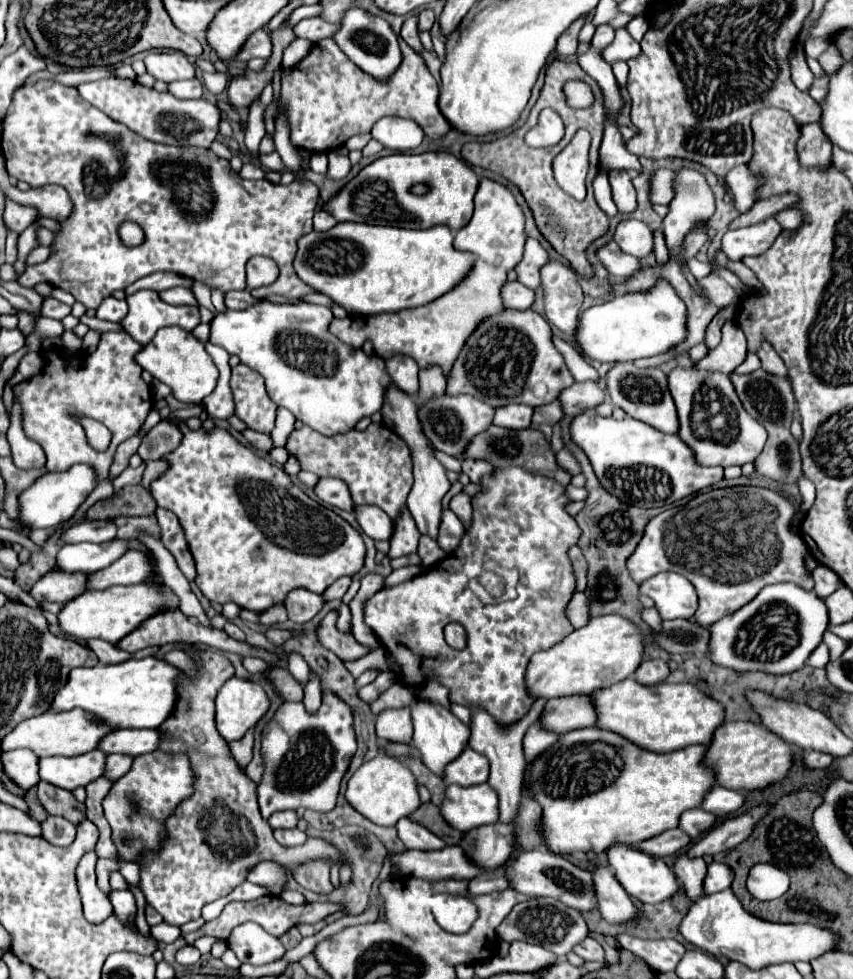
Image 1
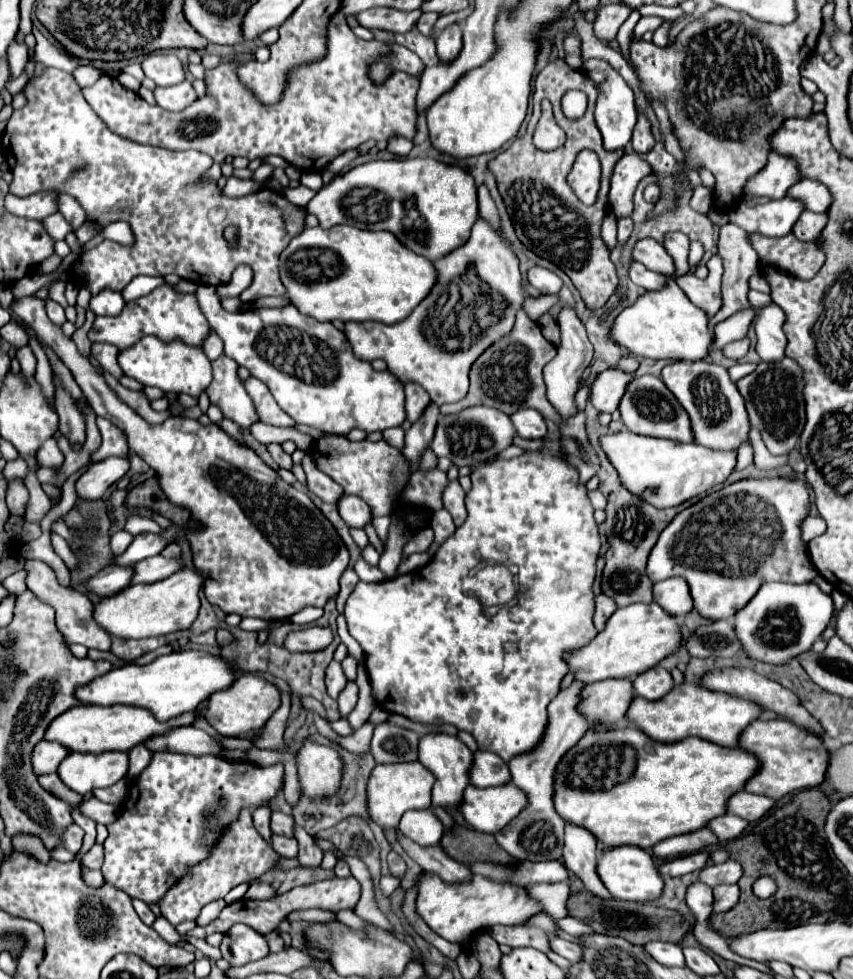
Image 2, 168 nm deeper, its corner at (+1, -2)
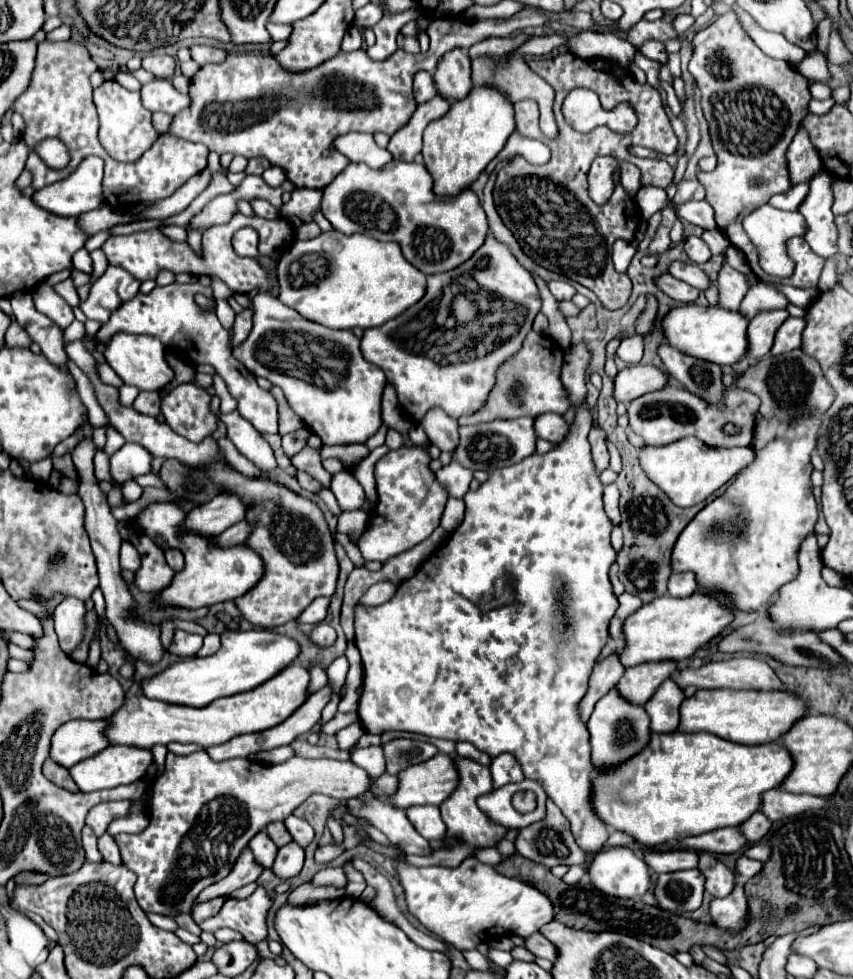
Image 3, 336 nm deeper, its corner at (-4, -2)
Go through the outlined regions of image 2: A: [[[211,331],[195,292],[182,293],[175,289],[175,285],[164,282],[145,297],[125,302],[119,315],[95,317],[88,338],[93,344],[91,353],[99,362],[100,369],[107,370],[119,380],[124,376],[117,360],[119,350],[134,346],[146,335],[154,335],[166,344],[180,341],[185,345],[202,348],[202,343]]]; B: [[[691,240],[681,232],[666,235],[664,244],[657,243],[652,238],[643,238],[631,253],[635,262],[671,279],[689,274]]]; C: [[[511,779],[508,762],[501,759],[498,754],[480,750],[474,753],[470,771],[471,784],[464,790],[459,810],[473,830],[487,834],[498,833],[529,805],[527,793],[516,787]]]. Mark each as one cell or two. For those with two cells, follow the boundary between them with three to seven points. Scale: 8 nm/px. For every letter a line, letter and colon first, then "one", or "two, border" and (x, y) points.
A: two, border (93, 344), (95, 342), (111, 343), (119, 349)
B: two, border (663, 244), (673, 260), (675, 276)
C: two, border (510, 782), (484, 787), (473, 786), (471, 783)

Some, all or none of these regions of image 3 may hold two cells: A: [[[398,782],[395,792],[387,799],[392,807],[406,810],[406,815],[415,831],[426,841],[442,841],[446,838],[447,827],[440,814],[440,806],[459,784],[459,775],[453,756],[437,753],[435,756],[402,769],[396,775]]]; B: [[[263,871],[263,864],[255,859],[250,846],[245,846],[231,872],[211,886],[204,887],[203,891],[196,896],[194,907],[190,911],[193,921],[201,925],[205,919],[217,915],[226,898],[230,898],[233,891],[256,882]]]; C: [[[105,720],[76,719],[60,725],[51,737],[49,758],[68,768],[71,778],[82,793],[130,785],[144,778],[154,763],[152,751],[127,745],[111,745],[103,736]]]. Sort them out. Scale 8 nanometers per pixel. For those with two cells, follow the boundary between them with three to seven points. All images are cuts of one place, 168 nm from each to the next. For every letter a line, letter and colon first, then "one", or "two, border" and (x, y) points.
A: two, border (439, 806), (435, 804), (421, 804), (409, 806), (405, 809)
B: two, border (225, 898), (210, 898), (194, 906)
C: two, border (108, 744), (106, 747), (103, 747), (91, 756), (79, 760), (68, 768)

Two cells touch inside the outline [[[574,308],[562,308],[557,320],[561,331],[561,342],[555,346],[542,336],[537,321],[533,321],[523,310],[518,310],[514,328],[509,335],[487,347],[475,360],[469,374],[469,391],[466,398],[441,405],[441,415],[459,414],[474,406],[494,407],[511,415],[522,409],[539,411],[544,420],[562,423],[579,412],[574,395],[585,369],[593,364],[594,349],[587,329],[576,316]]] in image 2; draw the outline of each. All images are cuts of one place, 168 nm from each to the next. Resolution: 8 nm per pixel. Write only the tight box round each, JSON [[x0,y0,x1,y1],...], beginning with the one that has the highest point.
[[543,308,594,421],[441,310,562,423]]

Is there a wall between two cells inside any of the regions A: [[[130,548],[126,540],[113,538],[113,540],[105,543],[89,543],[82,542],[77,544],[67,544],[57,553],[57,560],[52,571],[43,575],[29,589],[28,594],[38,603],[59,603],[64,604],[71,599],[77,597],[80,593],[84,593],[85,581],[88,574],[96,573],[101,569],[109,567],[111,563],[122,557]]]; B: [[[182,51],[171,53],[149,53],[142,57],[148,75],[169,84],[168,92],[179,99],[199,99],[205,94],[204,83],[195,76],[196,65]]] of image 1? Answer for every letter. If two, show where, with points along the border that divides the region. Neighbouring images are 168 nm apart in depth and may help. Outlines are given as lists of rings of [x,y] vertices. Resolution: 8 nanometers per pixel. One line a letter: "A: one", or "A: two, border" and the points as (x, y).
A: two, border (52, 570), (58, 569), (65, 572), (82, 572), (87, 574)
B: two, border (195, 78), (173, 80), (168, 83)

